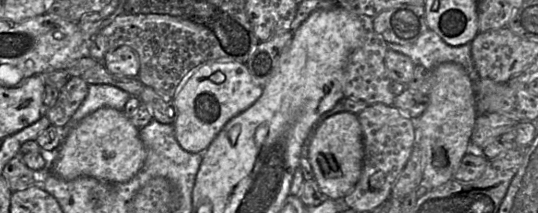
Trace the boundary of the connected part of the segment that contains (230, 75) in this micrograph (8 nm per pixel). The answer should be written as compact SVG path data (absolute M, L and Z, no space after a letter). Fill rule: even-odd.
M238 61L203 63L187 77L172 99L176 106L173 126L179 145L188 152L203 154L225 124L252 106L262 92L263 87L254 83L245 63ZM217 71L225 76L222 83L215 83L210 79Z

